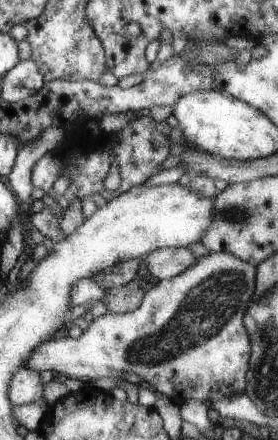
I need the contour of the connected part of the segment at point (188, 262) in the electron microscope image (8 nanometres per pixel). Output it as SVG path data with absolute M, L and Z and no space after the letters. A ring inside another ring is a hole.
M189 247L157 249L146 256L143 258L145 267L149 270L150 275L158 281L183 273L199 259Z

